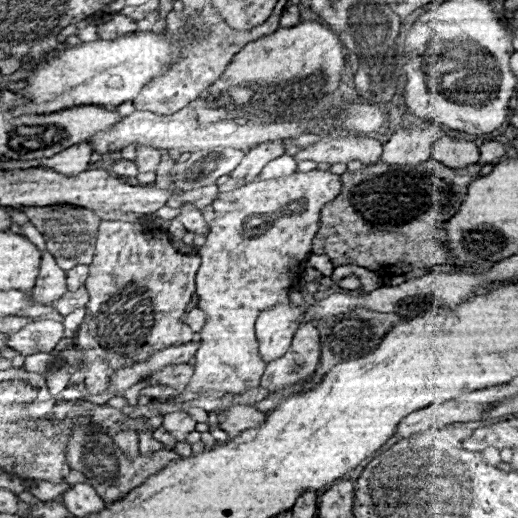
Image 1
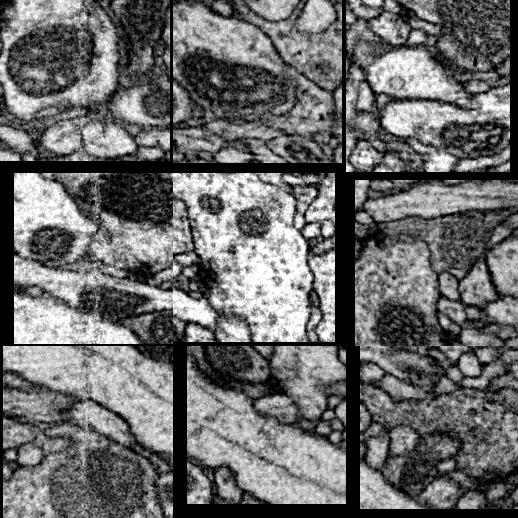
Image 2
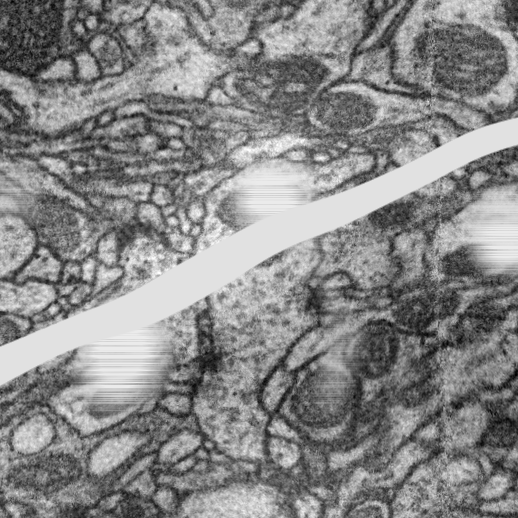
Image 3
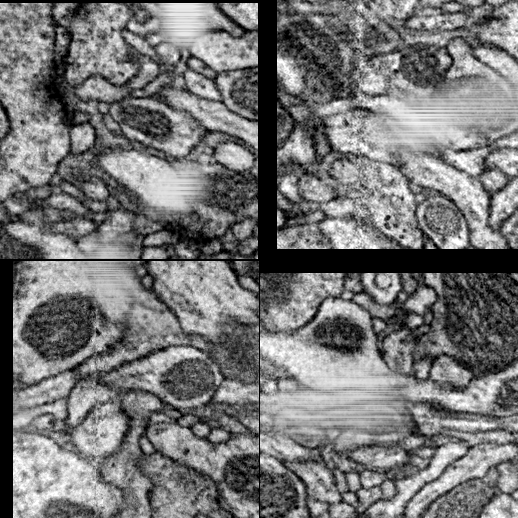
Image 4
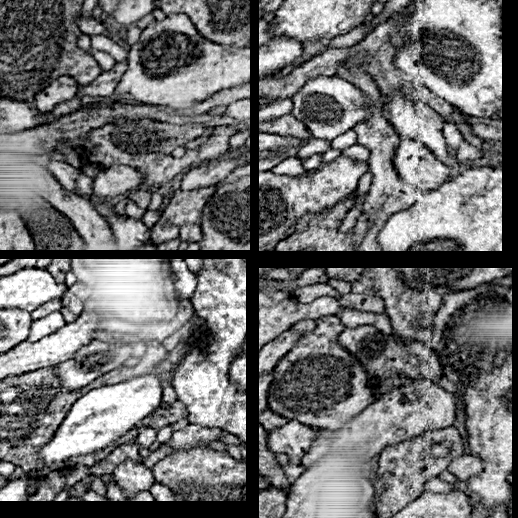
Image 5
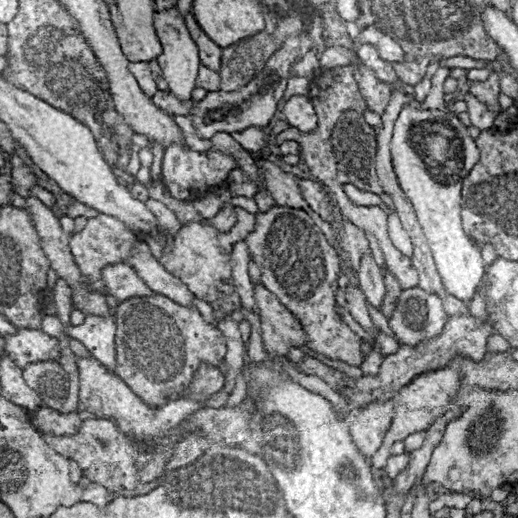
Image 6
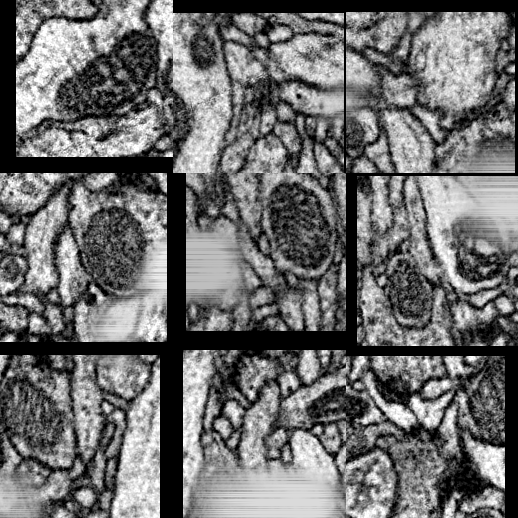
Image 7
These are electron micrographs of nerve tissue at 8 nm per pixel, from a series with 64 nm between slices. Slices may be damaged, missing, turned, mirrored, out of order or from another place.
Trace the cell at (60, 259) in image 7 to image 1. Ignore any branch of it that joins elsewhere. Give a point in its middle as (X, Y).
(235, 421)

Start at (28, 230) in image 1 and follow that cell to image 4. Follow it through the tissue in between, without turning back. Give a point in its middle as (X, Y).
(508, 480)

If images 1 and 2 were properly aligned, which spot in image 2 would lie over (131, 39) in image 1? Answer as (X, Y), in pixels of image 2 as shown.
(378, 38)

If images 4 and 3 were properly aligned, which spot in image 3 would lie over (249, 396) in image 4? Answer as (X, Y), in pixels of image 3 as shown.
(277, 126)

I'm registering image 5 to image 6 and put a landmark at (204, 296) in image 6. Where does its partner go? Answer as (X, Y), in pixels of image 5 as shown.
(280, 328)

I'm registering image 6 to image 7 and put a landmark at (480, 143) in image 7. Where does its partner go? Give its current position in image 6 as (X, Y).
(517, 232)

